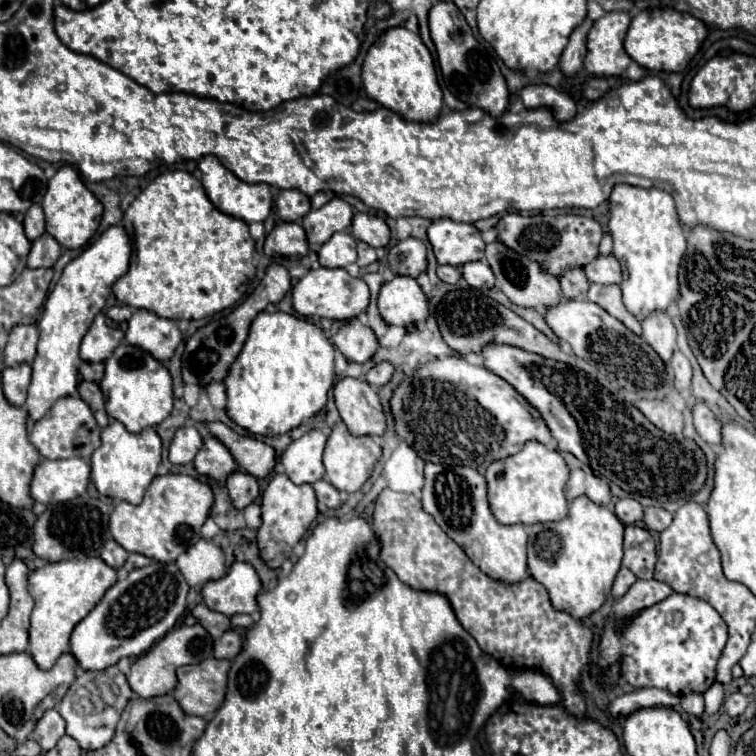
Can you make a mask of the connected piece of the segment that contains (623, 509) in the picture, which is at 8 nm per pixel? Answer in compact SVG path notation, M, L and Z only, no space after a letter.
M618 499L616 517L624 525L640 525L642 523L642 505L636 499Z

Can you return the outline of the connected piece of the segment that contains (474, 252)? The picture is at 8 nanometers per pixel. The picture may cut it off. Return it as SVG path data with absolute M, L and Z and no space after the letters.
M436 219L428 227L428 239L438 263L442 265L462 267L464 263L484 259L486 243L474 225Z

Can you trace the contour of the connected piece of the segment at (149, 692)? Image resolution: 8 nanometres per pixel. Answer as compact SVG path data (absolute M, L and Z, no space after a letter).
M196 623L192 627L186 627L186 625L176 627L176 629L168 631L168 635L164 635L160 641L156 641L144 655L140 655L134 661L128 683L130 683L132 691L142 699L166 695L178 685L176 669L184 667L184 665L196 665L196 663L212 657L212 649L214 649L214 639L200 623Z

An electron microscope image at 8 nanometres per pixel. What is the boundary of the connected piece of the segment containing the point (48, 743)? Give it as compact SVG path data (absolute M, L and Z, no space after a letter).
M50 709L44 713L44 717L36 723L36 729L32 733L32 737L40 743L40 747L44 751L50 751L52 747L56 747L56 743L60 741L60 737L64 735L64 719L60 717L58 711Z

